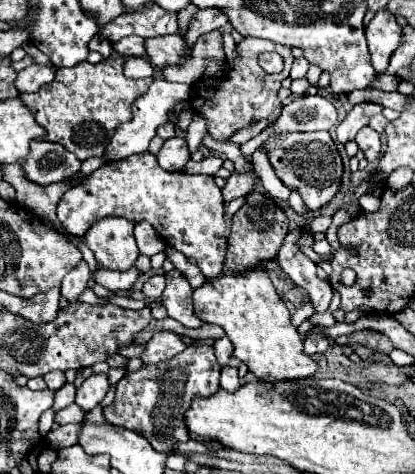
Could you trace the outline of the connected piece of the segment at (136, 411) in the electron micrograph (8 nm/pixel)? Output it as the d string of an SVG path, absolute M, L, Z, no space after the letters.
M189 346L181 356L173 360L141 366L137 372L125 374L115 388L115 400L111 406L103 408L105 418L129 430L139 432L157 452L173 454L173 448L181 440L189 440L189 428L185 428L185 412L193 402L193 396L213 396L219 390L221 366L215 360L211 346Z

